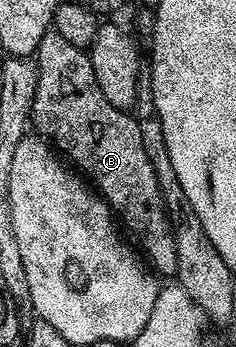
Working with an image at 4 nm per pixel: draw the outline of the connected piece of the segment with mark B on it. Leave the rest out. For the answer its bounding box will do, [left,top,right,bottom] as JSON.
[32,28,177,275]

